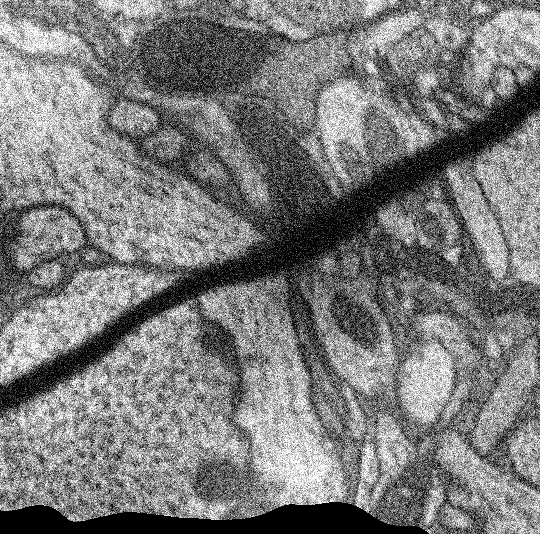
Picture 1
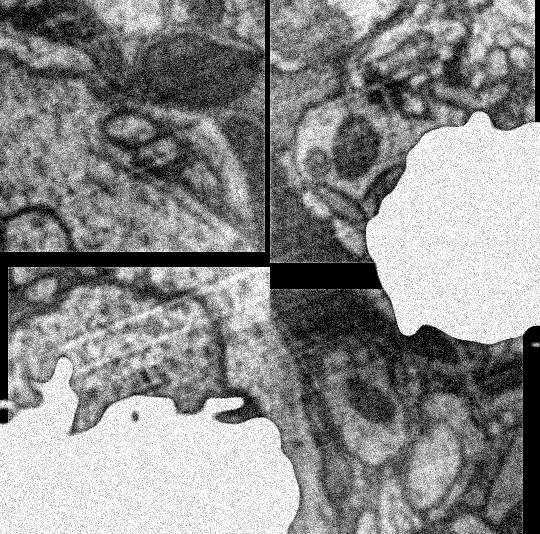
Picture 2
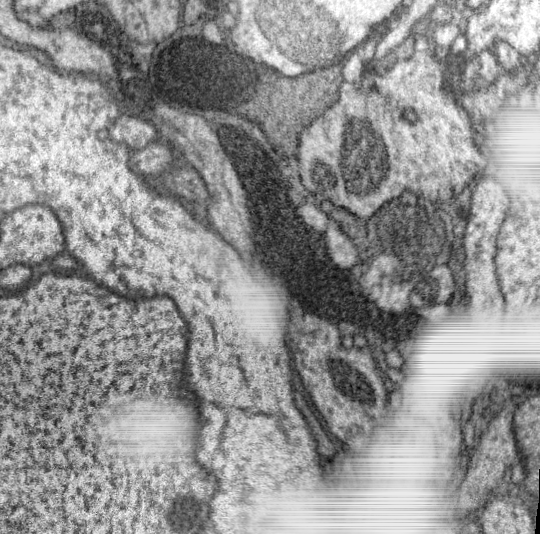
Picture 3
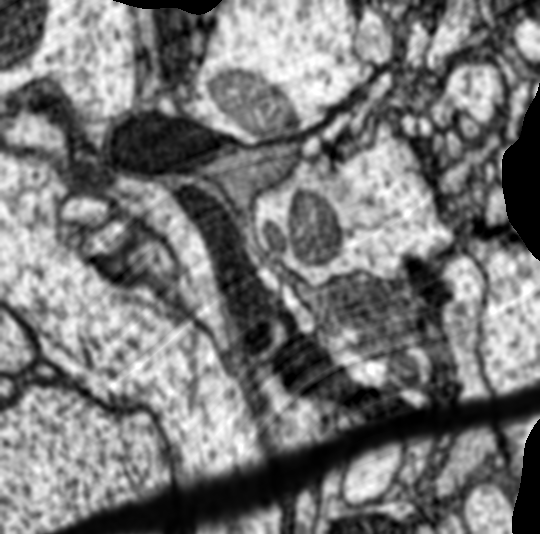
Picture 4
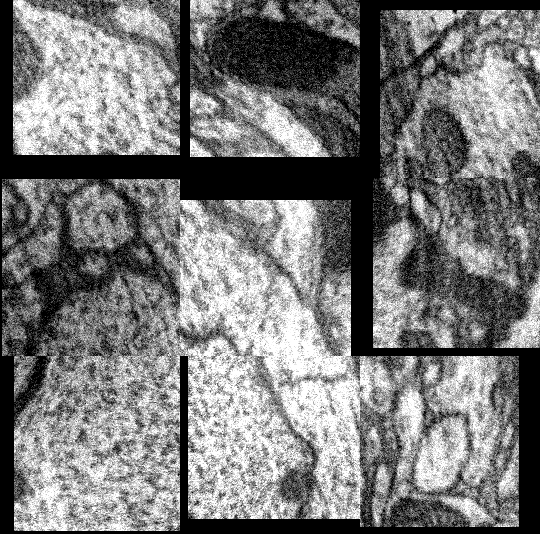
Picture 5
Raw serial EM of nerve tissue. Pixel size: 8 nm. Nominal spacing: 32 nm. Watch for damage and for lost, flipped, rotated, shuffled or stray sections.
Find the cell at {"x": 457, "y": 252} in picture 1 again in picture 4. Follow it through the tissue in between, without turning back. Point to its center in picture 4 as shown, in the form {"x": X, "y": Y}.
{"x": 419, "y": 400}

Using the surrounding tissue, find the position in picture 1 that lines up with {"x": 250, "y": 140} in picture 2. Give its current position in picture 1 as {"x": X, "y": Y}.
{"x": 264, "y": 130}

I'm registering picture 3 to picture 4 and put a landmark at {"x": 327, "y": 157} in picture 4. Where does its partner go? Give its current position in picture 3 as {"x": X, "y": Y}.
{"x": 368, "y": 72}

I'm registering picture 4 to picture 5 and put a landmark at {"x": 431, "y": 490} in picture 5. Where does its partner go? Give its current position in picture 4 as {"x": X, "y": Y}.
{"x": 364, "y": 503}

